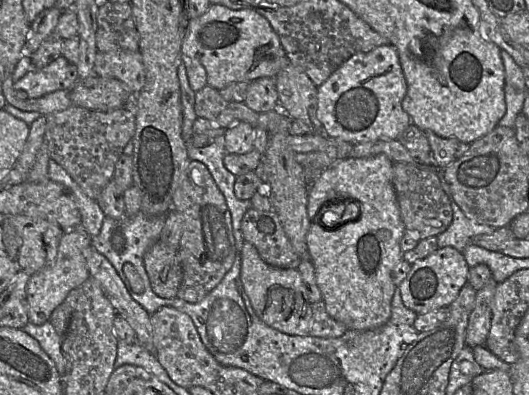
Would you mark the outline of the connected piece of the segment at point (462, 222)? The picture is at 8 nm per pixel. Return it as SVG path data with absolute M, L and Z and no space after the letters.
M439 170L437 174L453 212L450 226L437 235L437 245L439 248L450 246L462 253L468 245L473 245L471 243L475 236L491 234L496 229L468 219L453 199L450 187L444 178L444 170Z

